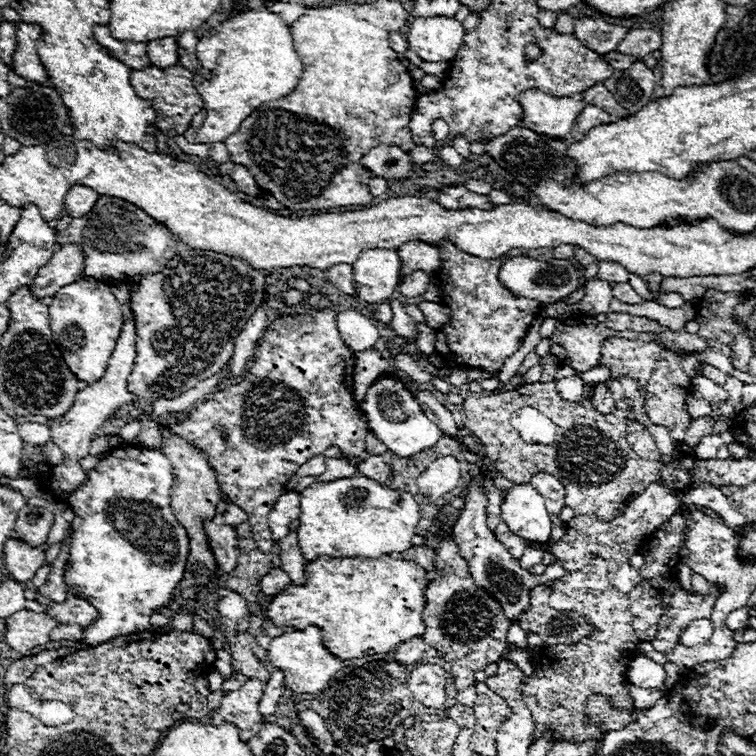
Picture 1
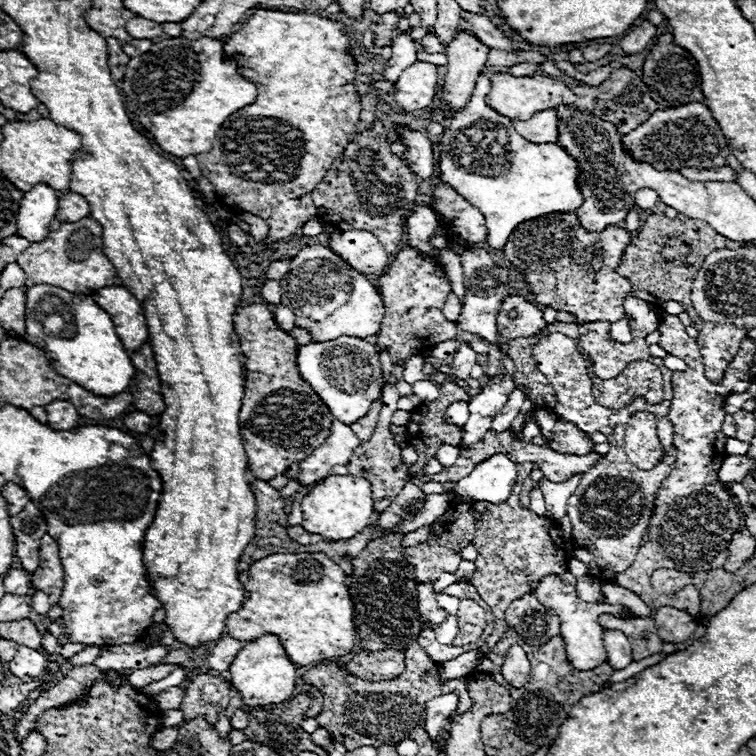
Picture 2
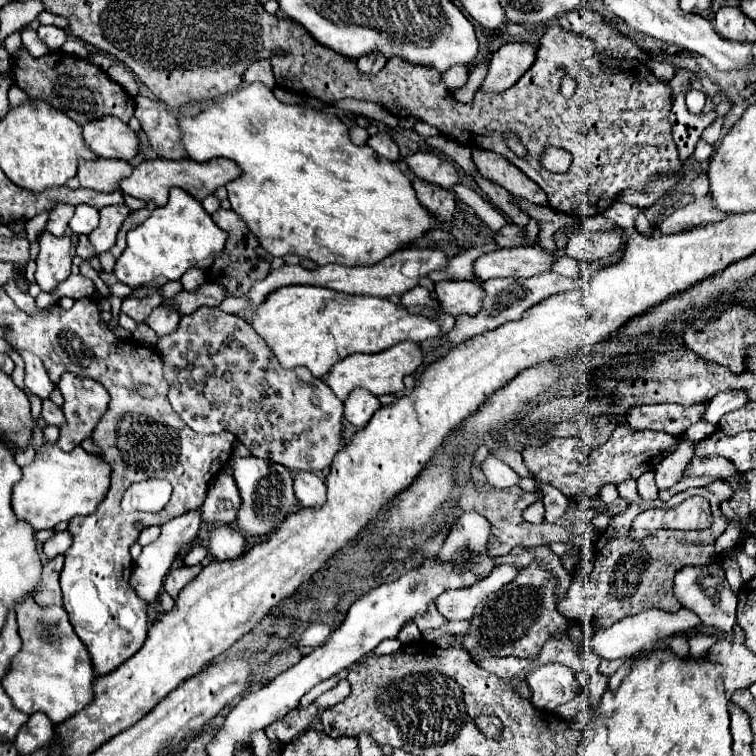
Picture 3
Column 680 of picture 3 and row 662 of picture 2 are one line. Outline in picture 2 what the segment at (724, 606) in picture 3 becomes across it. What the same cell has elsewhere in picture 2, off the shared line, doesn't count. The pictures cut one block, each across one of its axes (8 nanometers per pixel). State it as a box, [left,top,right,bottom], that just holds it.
[534,572,633,670]

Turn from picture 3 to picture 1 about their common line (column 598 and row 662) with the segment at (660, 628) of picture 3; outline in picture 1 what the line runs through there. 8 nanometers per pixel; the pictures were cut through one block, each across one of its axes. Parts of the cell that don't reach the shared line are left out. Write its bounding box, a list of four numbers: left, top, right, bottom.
[626,654,664,688]

